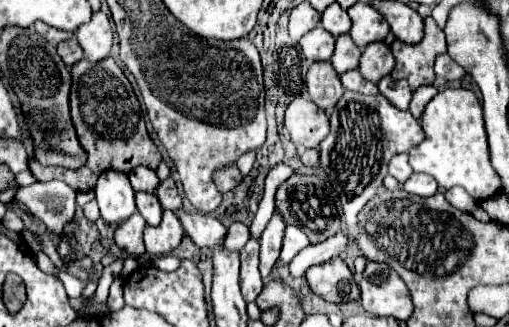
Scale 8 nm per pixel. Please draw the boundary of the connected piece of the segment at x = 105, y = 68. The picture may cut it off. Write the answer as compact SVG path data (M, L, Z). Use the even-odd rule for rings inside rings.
M86 57L72 67L72 93L70 93L70 115L78 135L80 145L88 153L88 161L80 169L56 169L44 167L30 159L30 171L38 181L60 179L74 191L90 191L96 185L96 179L106 169L116 169L128 173L130 169L144 165L156 169L162 161L158 147L152 143L146 123L142 117L142 109L138 107L138 99L134 89L122 69L114 63L112 57L104 57L102 61L88 61Z

